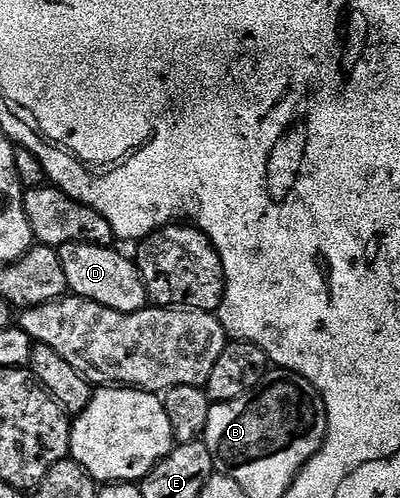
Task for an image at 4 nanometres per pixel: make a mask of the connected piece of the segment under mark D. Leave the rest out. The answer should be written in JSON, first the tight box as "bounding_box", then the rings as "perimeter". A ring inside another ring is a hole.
{"bounding_box":[57,242,147,312],"perimeter":[[[69,242],[57,247],[57,251],[71,295],[87,298],[96,304],[104,304],[104,308],[112,308],[116,312],[147,309],[146,287],[142,285],[138,267],[131,259],[129,262],[124,255],[117,254],[117,249],[83,242]]]}

